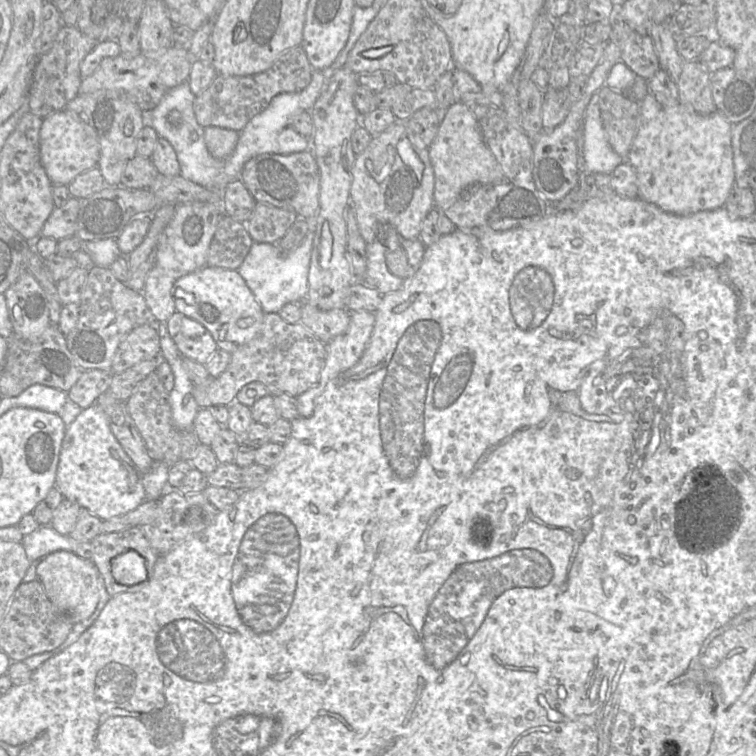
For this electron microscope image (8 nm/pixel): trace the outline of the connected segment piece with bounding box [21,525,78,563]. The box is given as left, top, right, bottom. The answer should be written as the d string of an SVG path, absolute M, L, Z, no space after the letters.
M50 525L40 526L34 532L25 535L21 543L31 563L59 550L74 552L78 544L69 535L64 536L56 532Z

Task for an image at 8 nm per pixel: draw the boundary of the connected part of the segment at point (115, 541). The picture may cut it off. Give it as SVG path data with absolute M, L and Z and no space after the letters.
M132 527L127 530L102 533L90 541L93 546L92 562L103 577L106 591L113 597L124 592L138 592L143 588L142 584L127 586L118 583L111 571L113 559L129 550L140 554L146 563L147 578L153 575L154 565L159 557L152 548L140 527Z

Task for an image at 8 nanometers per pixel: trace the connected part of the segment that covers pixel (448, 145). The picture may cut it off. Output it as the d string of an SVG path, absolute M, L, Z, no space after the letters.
M458 100L446 111L436 138L429 147L434 170L434 207L443 212L462 192L474 184L497 184L503 180L501 165L485 143L481 127L471 108Z

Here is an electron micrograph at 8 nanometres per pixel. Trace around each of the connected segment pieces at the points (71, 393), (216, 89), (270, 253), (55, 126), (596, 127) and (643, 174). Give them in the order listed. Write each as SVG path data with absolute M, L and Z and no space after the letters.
M99 369L84 370L67 392L68 399L82 409L88 408L101 394L109 391L111 374Z
M301 45L281 54L272 67L264 72L248 76L217 74L211 84L195 97L196 120L202 127L215 126L240 132L278 94L296 93L305 89L311 82L312 74L313 68Z
M314 218L314 220L309 222L309 231L301 244L287 254L282 252L277 244L258 242L252 244L237 272L244 279L264 313L278 313L287 303L303 302L306 300L308 293L308 273L315 230L316 223Z
M63 109L42 119L40 158L53 185L68 185L81 173L98 166L100 158L98 136L76 113Z
M597 93L592 96L584 116L584 159L587 173L611 174L623 162L607 139Z
M650 92L639 102L639 107L640 126L626 160L636 172L638 198L679 216L723 208L735 183L731 144L734 125L719 112L707 116L699 115L681 103L665 105Z

